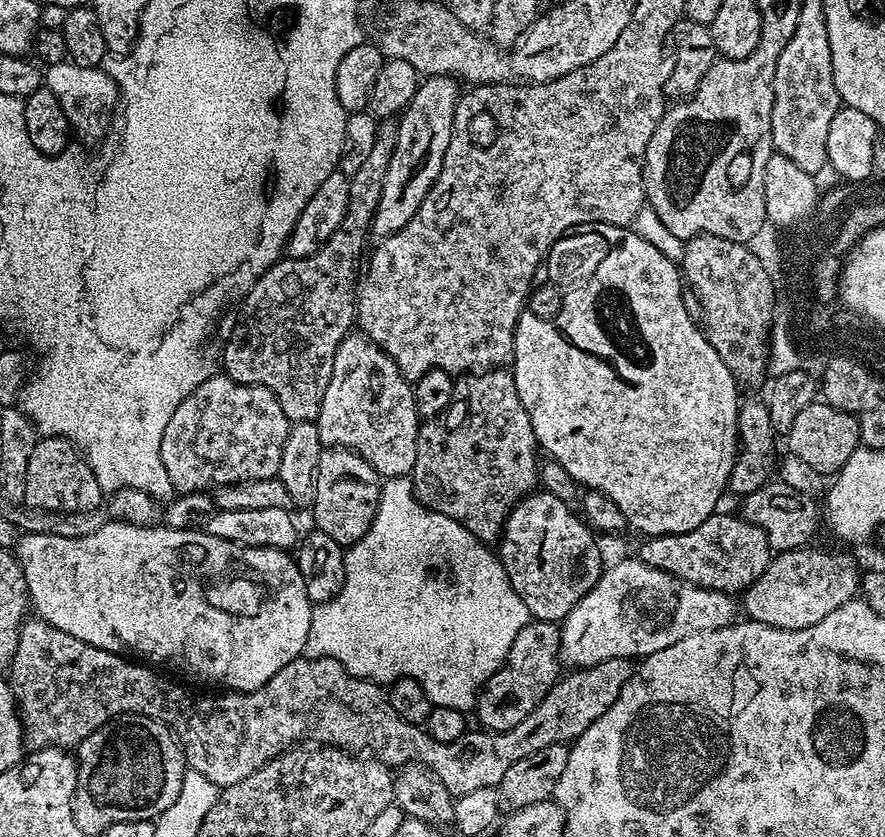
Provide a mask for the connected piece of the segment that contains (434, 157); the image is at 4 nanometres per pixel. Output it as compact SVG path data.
M429 76L417 83L414 98L404 107L396 124L396 145L390 154L390 166L386 166L386 182L382 182L382 198L378 198L378 210L372 219L371 235L376 238L392 236L414 214L434 186L446 158L446 146L450 146L454 114L458 99L457 81L451 76Z

